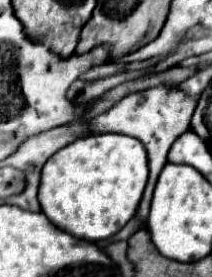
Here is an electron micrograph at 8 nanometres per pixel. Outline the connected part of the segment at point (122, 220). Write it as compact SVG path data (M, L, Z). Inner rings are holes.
M121 133L79 137L43 165L39 203L43 213L73 237L85 241L109 239L135 215L147 175L147 155L139 139Z

